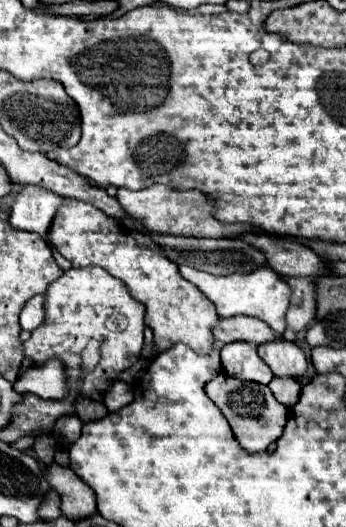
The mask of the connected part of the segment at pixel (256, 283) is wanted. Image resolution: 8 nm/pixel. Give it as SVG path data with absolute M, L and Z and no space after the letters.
M180 266L178 270L188 282L192 282L202 290L202 293L214 304L220 317L244 315L260 318L262 322L272 326L278 334L284 332L284 314L288 308L290 288L272 268L260 268L254 270L252 274L230 274L230 276L214 276L190 266Z

